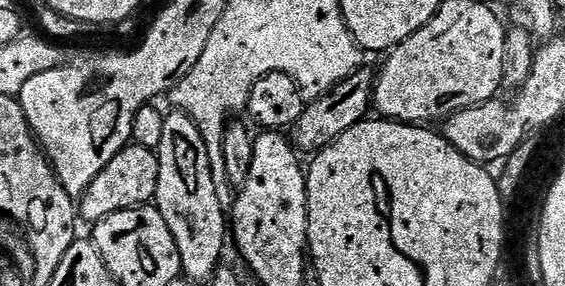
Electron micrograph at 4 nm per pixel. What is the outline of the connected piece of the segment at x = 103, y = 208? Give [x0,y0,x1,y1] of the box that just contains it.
[79,144,159,224]

